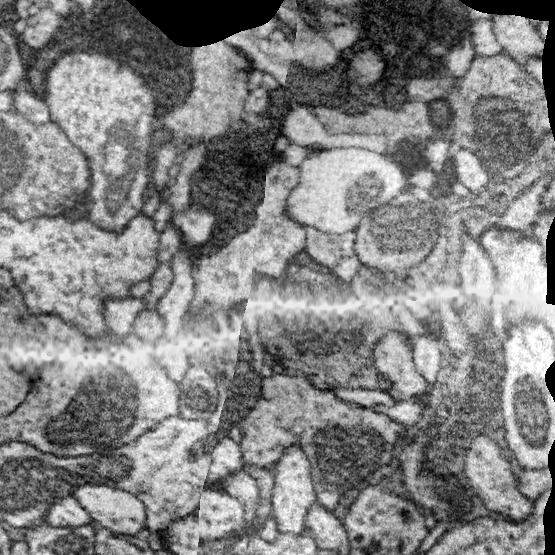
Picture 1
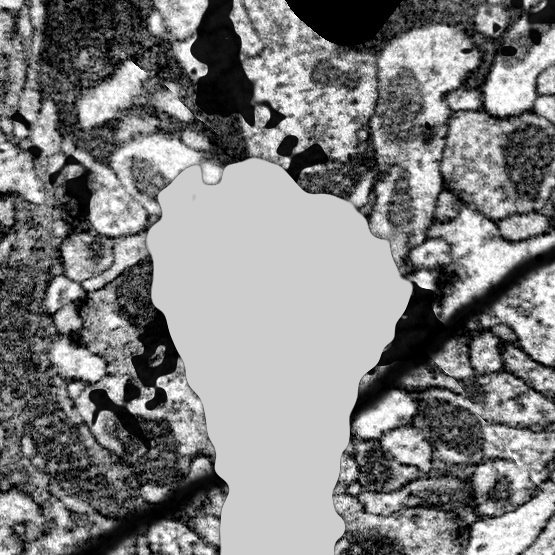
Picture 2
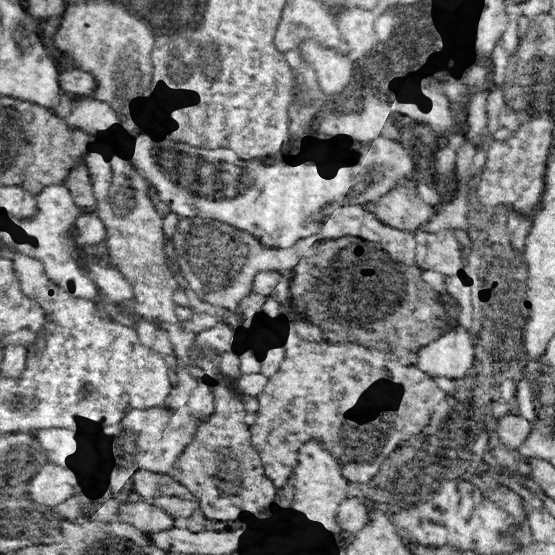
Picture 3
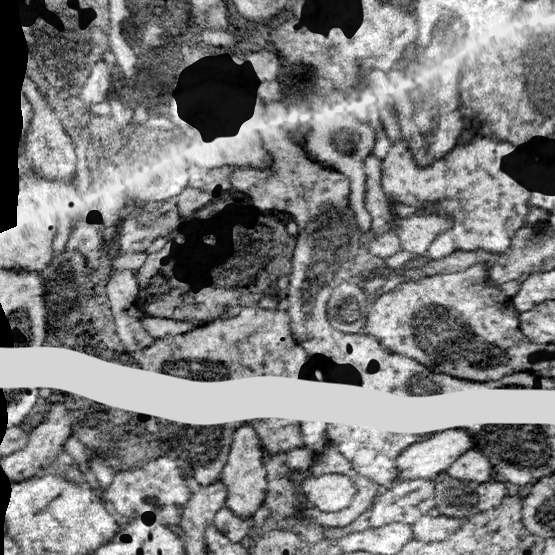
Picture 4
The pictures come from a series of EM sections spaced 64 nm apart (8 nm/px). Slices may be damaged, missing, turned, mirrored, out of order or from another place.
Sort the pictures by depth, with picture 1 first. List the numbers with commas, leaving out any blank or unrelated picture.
1, 4, 2, 3

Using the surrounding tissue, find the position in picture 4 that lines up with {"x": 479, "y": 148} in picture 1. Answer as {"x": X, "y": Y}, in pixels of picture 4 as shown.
{"x": 89, "y": 57}

